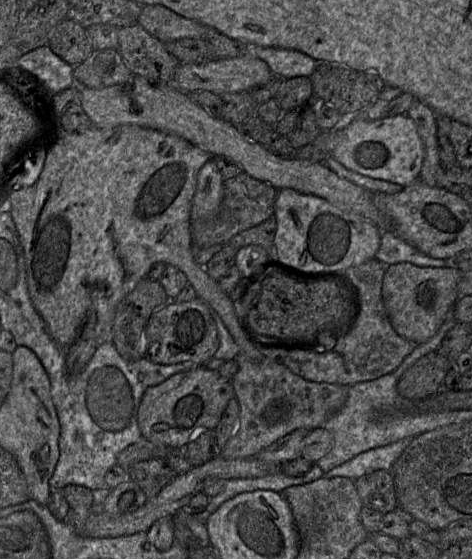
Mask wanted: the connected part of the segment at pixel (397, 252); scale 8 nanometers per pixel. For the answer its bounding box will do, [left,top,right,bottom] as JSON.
[375,231,454,267]

